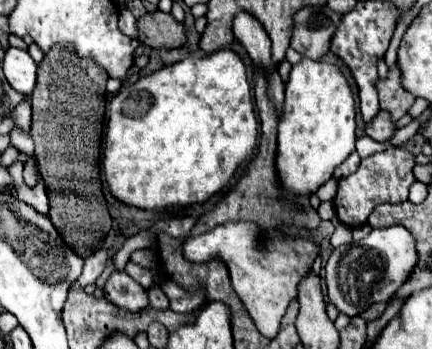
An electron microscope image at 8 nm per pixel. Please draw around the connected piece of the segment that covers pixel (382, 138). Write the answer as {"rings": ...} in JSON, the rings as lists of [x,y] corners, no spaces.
{"rings":[[[380,111],[378,117],[370,125],[366,125],[366,135],[372,137],[374,141],[378,141],[378,143],[390,141],[396,131],[398,131],[398,127],[390,119],[390,113],[384,113],[384,111]]]}

